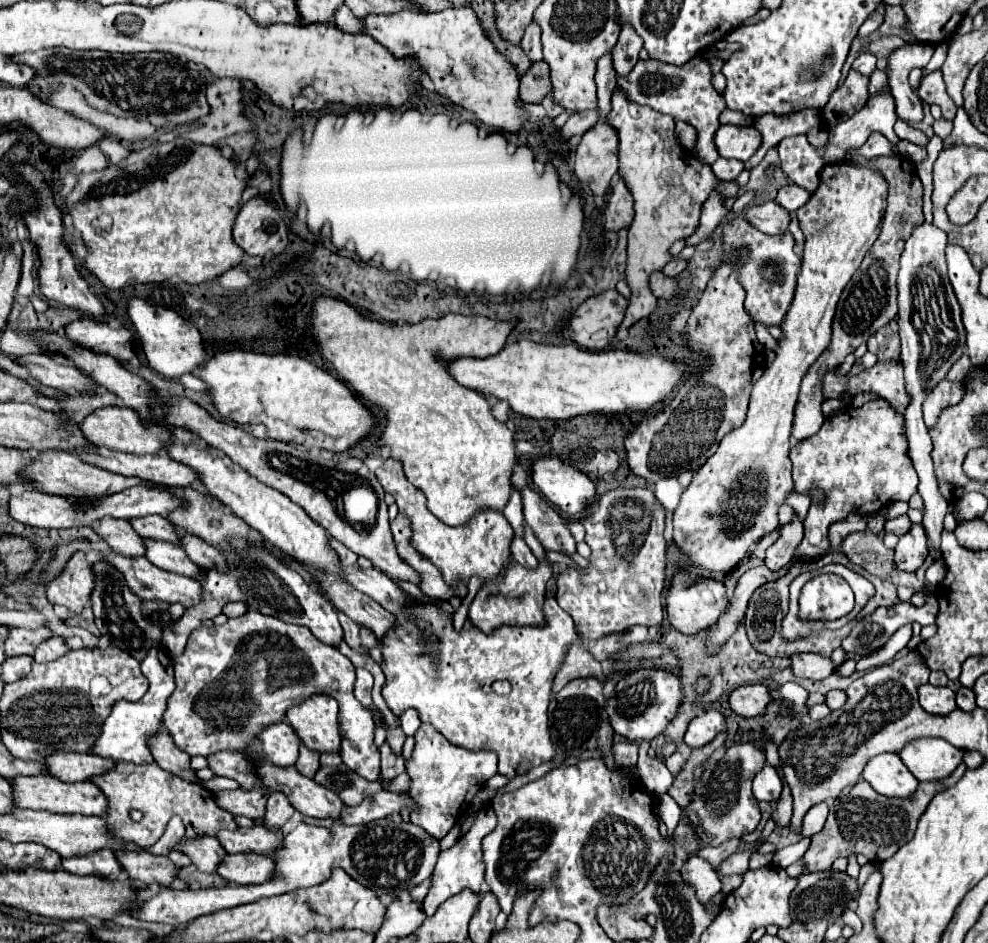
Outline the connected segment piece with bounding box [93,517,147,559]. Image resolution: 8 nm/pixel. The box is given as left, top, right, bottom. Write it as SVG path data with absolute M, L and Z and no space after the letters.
M105 517L101 519L95 527L93 527L109 545L115 553L119 555L127 555L131 559L145 555L147 547L141 535L137 535L137 531L131 527L129 521L125 519L113 519L113 517Z

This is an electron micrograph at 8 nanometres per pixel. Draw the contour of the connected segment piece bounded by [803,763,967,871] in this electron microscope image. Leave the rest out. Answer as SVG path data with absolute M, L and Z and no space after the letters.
M961 763L961 765L949 775L947 783L943 783L943 781L919 783L915 795L909 797L909 799L887 799L887 797L879 795L877 791L873 791L867 781L855 783L845 795L841 795L835 803L831 803L831 807L829 807L829 817L827 817L827 823L825 823L823 831L819 831L819 833L815 833L815 835L811 837L811 847L809 847L807 853L803 855L805 869L807 869L807 871L827 871L827 869L831 869L831 865L833 865L833 861L835 861L837 857L847 857L849 853L861 853L861 855L865 855L869 861L883 861L883 859L891 857L897 849L901 849L901 847L913 837L915 825L917 825L921 813L927 809L927 805L929 805L929 801L933 799L933 795L939 793L939 791L943 791L943 789L947 789L947 787L953 787L953 785L963 777L965 769L967 769L965 763Z

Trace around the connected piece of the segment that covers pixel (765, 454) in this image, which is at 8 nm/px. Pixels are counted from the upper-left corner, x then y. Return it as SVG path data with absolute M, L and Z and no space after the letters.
M839 161L839 163L827 163L821 169L819 191L815 191L815 195L807 205L797 209L797 219L805 235L805 255L803 255L805 261L797 277L793 303L781 325L785 339L779 341L779 347L775 349L777 353L775 361L765 369L761 379L753 385L745 423L721 439L717 451L693 475L693 481L681 495L681 501L673 513L673 541L689 555L691 565L707 569L711 573L727 573L747 555L753 543L757 543L763 535L767 535L779 525L777 509L783 503L785 495L793 491L789 437L793 427L793 411L799 397L799 385L807 369L827 349L827 343L831 339L831 321L835 315L835 305L839 301L839 295L849 283L851 275L857 271L865 253L871 249L873 241L877 239L885 207L887 207L887 181L883 179L883 175L865 165Z

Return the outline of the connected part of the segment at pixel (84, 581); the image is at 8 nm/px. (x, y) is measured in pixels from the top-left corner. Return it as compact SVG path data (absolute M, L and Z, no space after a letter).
M77 551L67 561L65 569L47 585L47 599L69 607L73 613L79 613L89 601L93 591L93 571L85 559L83 551Z

